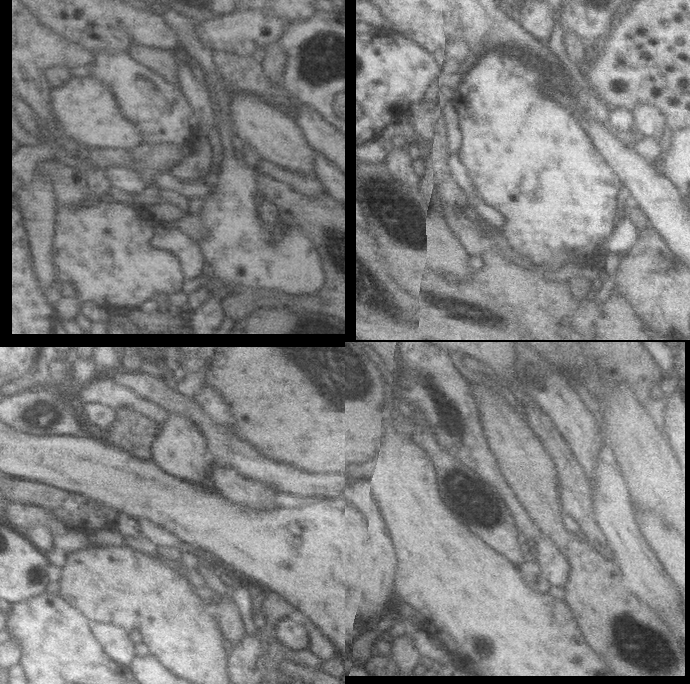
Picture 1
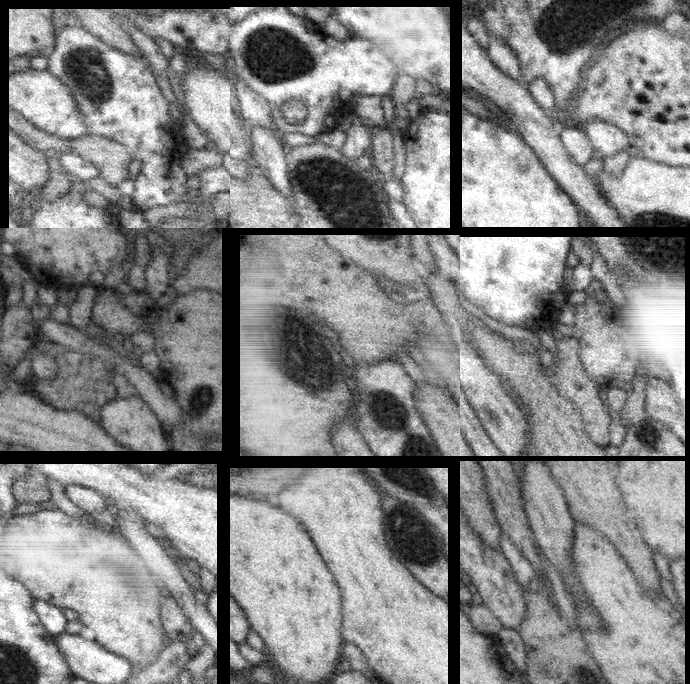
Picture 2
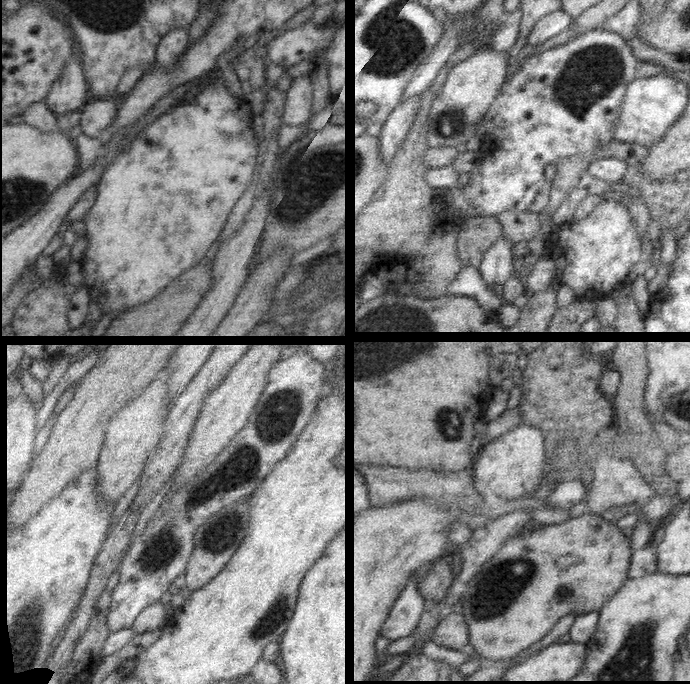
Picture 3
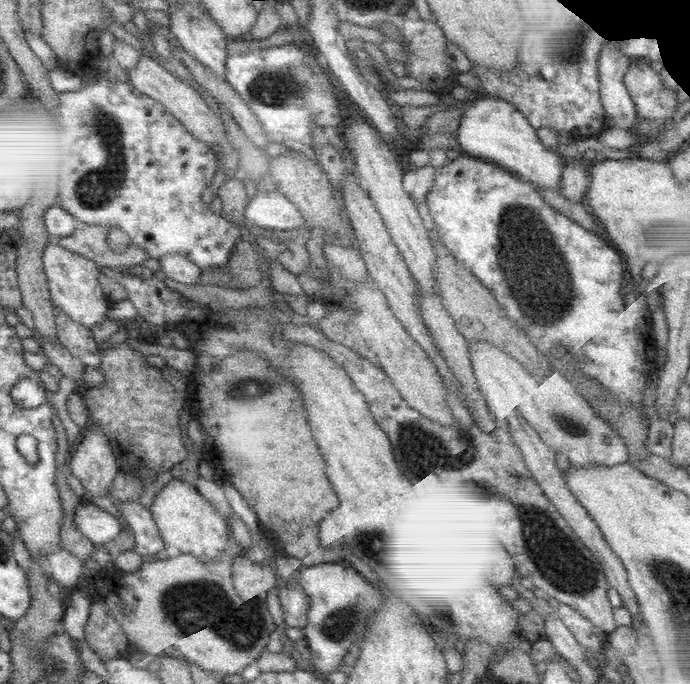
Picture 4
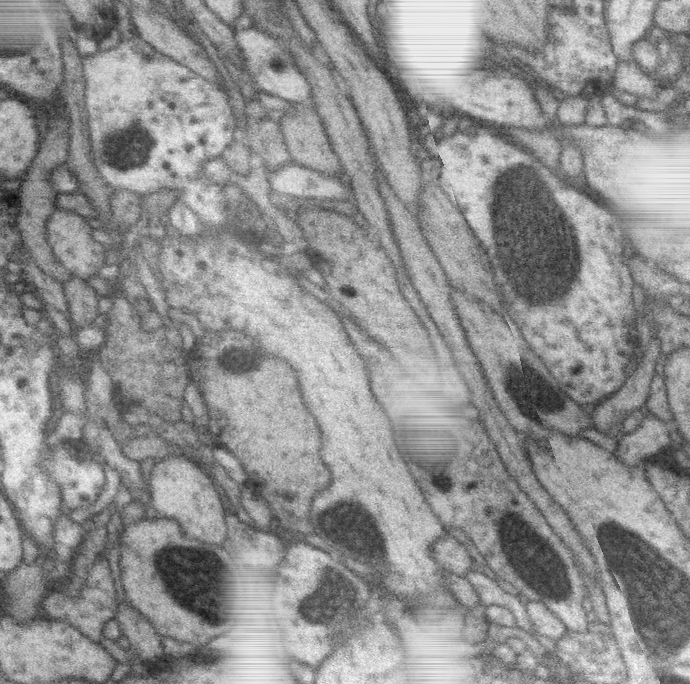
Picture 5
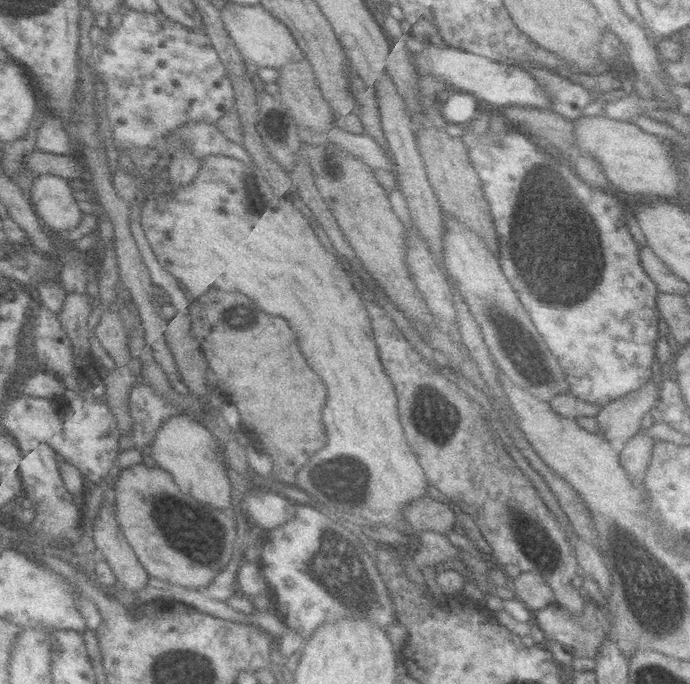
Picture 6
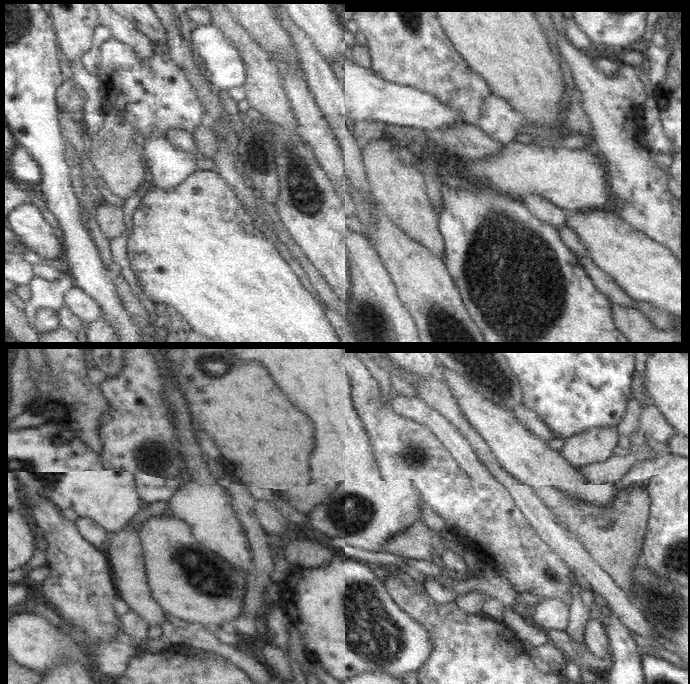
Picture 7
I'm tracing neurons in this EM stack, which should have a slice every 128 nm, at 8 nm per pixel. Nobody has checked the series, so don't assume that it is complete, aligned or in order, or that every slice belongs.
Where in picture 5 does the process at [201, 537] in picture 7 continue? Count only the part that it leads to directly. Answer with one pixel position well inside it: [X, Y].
[181, 490]

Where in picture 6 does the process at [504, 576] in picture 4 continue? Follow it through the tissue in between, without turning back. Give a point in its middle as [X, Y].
[424, 515]

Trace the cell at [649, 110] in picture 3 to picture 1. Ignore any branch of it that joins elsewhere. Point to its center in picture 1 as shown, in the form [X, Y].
[86, 110]

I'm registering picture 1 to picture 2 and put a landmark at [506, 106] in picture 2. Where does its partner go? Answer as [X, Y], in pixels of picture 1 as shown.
[542, 79]

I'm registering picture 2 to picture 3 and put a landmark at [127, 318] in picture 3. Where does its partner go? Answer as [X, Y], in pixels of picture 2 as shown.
[526, 354]

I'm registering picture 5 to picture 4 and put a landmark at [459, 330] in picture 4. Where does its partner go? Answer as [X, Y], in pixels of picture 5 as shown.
[465, 309]

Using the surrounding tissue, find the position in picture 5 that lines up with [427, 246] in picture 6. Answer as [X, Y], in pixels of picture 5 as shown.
[413, 281]

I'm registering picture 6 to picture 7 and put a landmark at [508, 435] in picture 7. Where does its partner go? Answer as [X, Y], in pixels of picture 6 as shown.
[532, 407]

